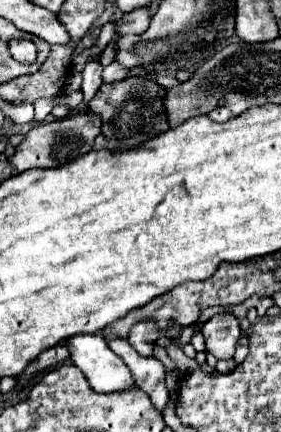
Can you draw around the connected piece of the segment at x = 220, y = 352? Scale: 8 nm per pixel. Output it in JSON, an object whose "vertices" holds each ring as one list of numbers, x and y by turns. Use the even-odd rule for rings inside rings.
{"vertices":[[217,313,201,329,205,337,205,347,217,359,231,359,235,355,235,345,241,337,241,327,235,315]]}

